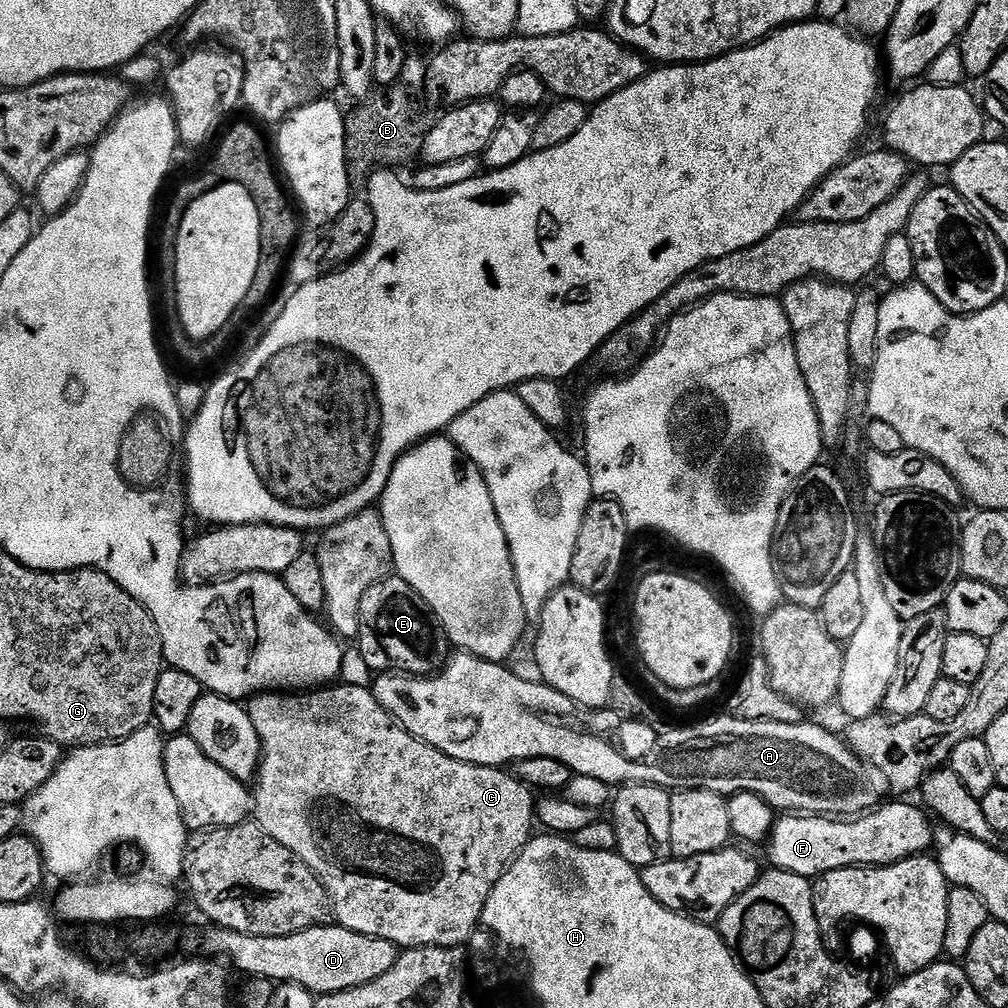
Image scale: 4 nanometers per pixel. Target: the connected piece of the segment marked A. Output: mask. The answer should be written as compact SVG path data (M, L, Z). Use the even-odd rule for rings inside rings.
M457 651L449 655L444 667L431 676L409 676L388 670L385 676L375 677L371 689L382 710L389 712L411 736L467 764L504 768L526 758L554 758L566 762L575 775L598 778L610 786L657 784L659 788L669 790L701 788L725 798L735 792L749 792L761 796L773 809L788 814L833 818L855 818L873 811L885 799L886 785L882 774L859 760L837 733L835 736L827 732L820 724L740 720L735 714L728 714L705 724L696 724L693 728L672 728L661 736L655 736L652 730L646 730L645 725L636 722L631 725L632 733L628 733L625 717L619 712L582 708L550 685L535 679L523 680L504 667L508 666Z

